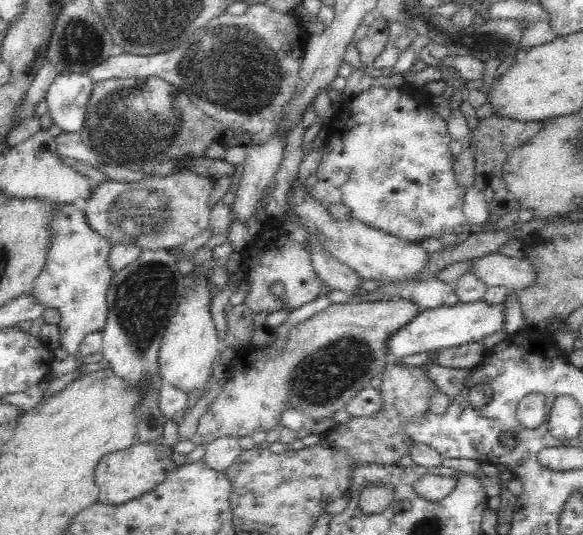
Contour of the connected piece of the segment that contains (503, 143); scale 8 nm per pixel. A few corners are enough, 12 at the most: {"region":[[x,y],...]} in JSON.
{"region":[[491,115],[463,140],[477,189],[497,222],[518,199],[501,176],[509,154],[543,123]]}

